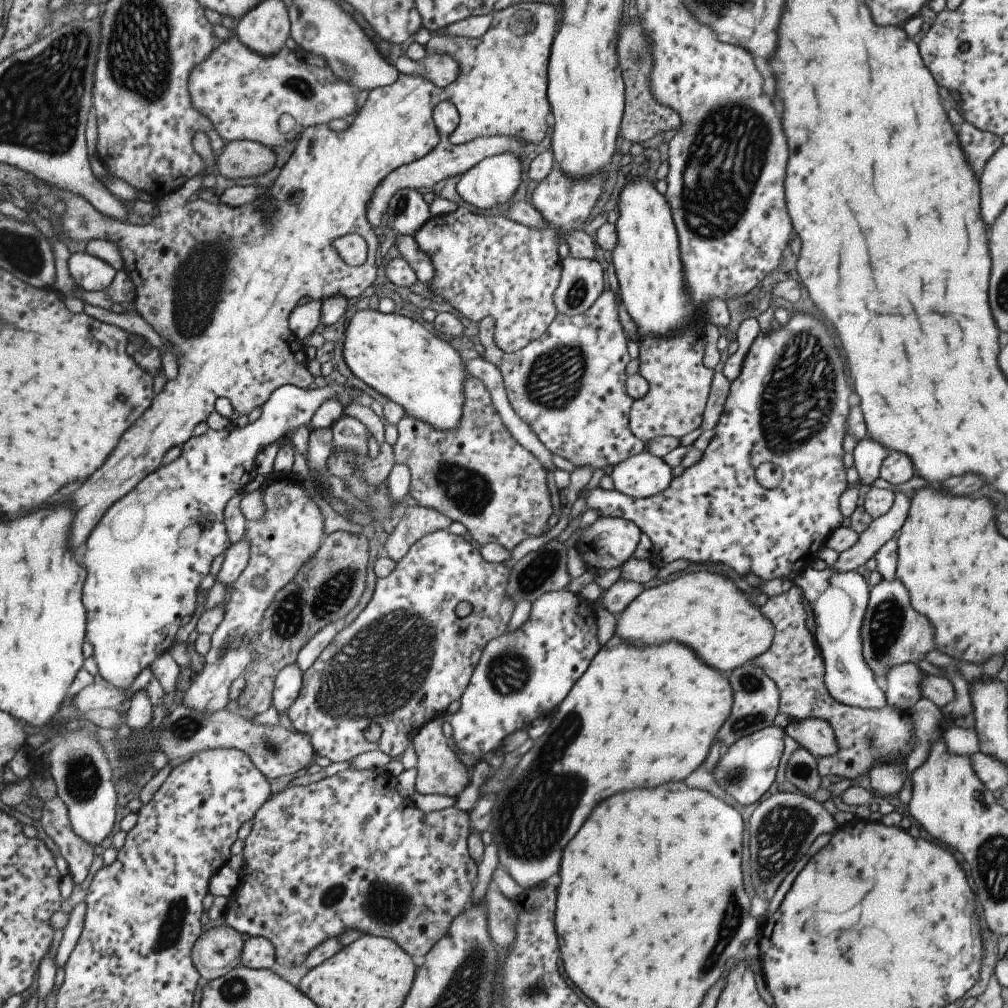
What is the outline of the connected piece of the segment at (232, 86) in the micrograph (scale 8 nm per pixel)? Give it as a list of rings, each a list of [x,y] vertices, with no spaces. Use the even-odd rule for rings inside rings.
[[[235,30],[231,31],[229,38],[221,39],[204,61],[189,71],[187,83],[192,109],[205,115],[225,142],[248,140],[273,149],[285,146],[307,127],[325,125],[333,118],[345,118],[355,110],[355,90],[333,76],[321,58],[305,50],[290,50],[285,45],[273,54],[262,55],[239,42]]]

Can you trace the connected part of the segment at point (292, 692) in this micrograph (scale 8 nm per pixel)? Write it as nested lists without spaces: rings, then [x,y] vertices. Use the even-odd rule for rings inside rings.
[[[293,662],[291,665],[284,666],[275,675],[267,702],[277,713],[286,713],[289,706],[294,703],[299,692],[302,674],[296,662]]]

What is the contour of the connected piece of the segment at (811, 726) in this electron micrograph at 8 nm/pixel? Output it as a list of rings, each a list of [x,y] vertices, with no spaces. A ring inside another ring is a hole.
[[[822,718],[795,719],[784,726],[784,731],[815,759],[830,757],[838,751],[833,729]]]

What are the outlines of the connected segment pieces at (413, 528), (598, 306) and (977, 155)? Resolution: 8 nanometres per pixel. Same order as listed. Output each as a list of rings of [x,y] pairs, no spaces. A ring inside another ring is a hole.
[[[421,505],[405,507],[404,515],[384,541],[386,557],[396,563],[424,534],[446,530],[450,523],[450,518],[439,511]]]
[[[611,289],[602,290],[601,294],[595,299],[595,302],[584,312],[578,315],[567,316],[564,314],[556,313],[555,318],[549,323],[549,326],[545,329],[545,332],[528,342],[523,348],[512,353],[506,353],[499,350],[494,343],[494,320],[491,317],[483,317],[478,323],[477,338],[481,346],[483,346],[483,355],[486,360],[492,365],[495,365],[502,376],[502,383],[504,391],[511,405],[513,412],[533,431],[533,434],[539,439],[539,442],[550,452],[550,454],[557,454],[565,460],[569,460],[571,464],[576,467],[583,465],[589,466],[592,470],[596,468],[602,468],[603,470],[609,470],[612,466],[615,466],[618,462],[629,458],[631,455],[639,454],[644,449],[644,444],[633,436],[633,433],[628,427],[628,412],[631,408],[631,397],[626,393],[625,381],[626,381],[626,364],[630,361],[627,355],[627,341],[625,341],[625,335],[623,334],[619,319],[617,319],[617,304],[618,300],[615,298],[615,294]]]
[[[967,122],[961,124],[957,138],[959,144],[963,146],[963,154],[967,154],[967,162],[971,162],[971,168],[975,172],[979,172],[983,163],[1002,145],[1000,137],[987,131],[977,130]]]

